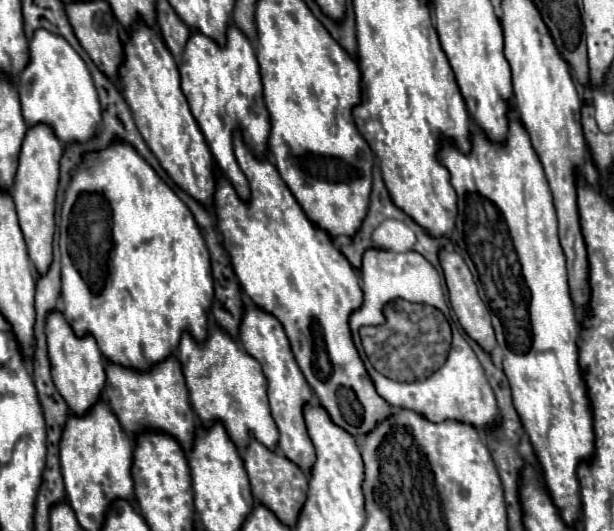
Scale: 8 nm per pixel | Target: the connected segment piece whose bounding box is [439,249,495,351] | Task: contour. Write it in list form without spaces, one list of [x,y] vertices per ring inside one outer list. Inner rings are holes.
[[[441,249],[439,251],[439,263],[443,267],[443,275],[445,275],[445,281],[447,281],[447,289],[449,289],[449,301],[451,301],[451,307],[461,323],[461,327],[465,329],[465,333],[469,337],[473,337],[485,351],[491,351],[493,345],[495,345],[495,333],[493,333],[493,327],[491,327],[491,319],[489,319],[489,311],[485,307],[485,303],[481,301],[479,293],[477,293],[477,285],[473,281],[473,275],[469,271],[469,267],[465,265],[463,257],[457,253],[457,251],[447,251],[447,249]]]

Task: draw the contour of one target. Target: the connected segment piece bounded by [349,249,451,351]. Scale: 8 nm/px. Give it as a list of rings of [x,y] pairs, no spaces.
[[[367,249],[363,253],[363,263],[361,263],[361,289],[363,289],[363,305],[359,309],[355,309],[349,317],[349,327],[351,327],[351,333],[353,333],[353,341],[357,345],[357,351],[359,349],[359,335],[357,335],[357,329],[363,327],[363,325],[381,325],[383,323],[383,307],[387,305],[387,301],[393,301],[393,299],[407,299],[411,303],[427,303],[427,305],[433,305],[437,307],[439,311],[445,313],[445,317],[451,321],[449,317],[449,307],[445,303],[445,297],[443,297],[443,291],[441,291],[441,281],[439,281],[439,275],[435,271],[435,267],[417,251],[405,251],[405,253],[391,253],[391,251],[385,251],[385,249]]]

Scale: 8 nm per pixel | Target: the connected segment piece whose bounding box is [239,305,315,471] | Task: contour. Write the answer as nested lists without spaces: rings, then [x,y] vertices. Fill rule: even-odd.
[[[249,305],[249,307],[245,307],[245,313],[243,313],[243,319],[239,325],[239,343],[251,357],[257,357],[257,361],[261,363],[263,375],[267,379],[267,397],[269,397],[271,417],[279,431],[277,449],[287,459],[297,463],[303,471],[309,471],[313,465],[315,449],[313,449],[313,443],[309,441],[309,435],[305,429],[303,405],[307,401],[313,401],[313,391],[307,385],[299,365],[291,353],[291,347],[289,347],[289,341],[287,341],[287,335],[283,331],[281,323],[271,313]]]

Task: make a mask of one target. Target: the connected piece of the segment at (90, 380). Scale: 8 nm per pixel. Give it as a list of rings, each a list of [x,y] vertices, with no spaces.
[[[59,309],[49,311],[45,317],[45,335],[47,335],[47,351],[51,361],[51,375],[55,381],[55,387],[67,401],[69,409],[77,415],[83,415],[97,403],[101,397],[101,391],[105,387],[105,361],[103,355],[95,343],[95,339],[87,333],[83,337],[77,337],[71,325],[65,321],[63,313]]]

